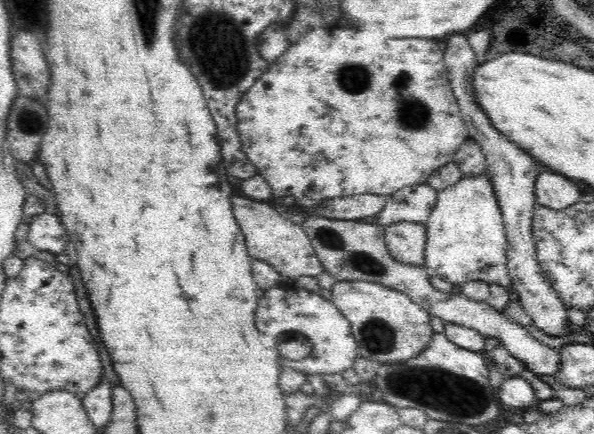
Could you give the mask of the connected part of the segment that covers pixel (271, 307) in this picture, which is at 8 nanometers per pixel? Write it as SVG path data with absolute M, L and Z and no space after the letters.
M281 284L260 292L263 296L257 306L257 328L259 340L265 348L275 348L277 338L293 332L294 336L301 334L311 343L311 354L303 360L285 360L279 358L281 366L309 374L342 374L353 368L357 358L357 343L352 333L350 322L341 314L334 302L321 297L314 291L298 288L283 288Z

